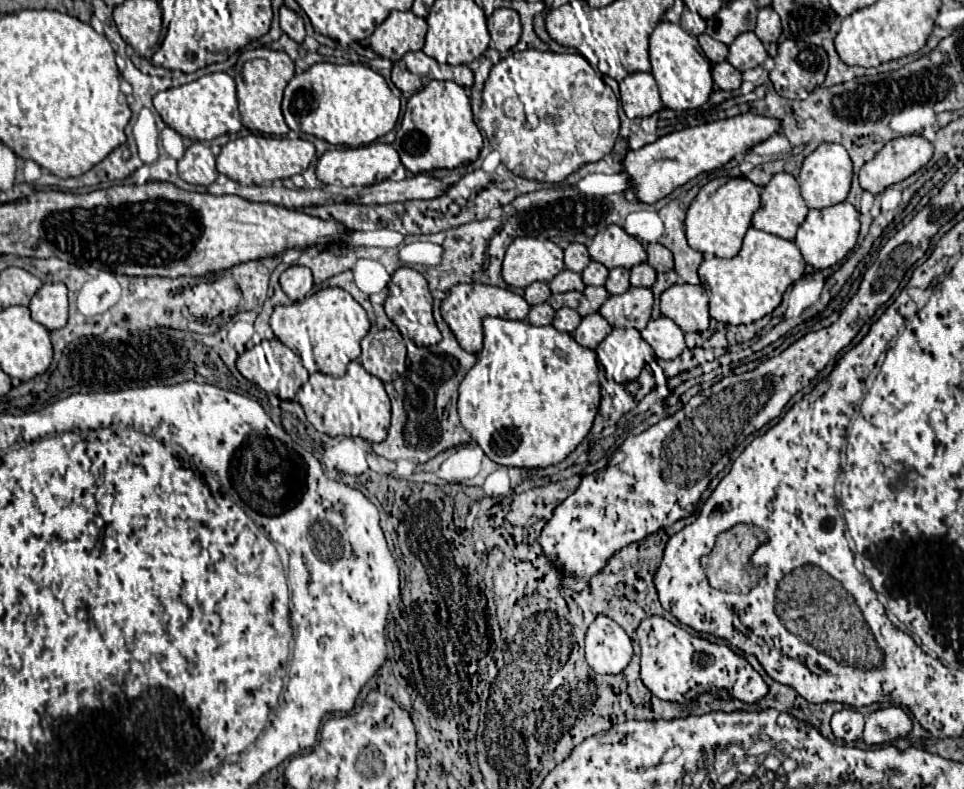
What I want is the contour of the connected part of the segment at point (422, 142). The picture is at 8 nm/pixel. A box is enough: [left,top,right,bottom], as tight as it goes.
[392,81,482,175]

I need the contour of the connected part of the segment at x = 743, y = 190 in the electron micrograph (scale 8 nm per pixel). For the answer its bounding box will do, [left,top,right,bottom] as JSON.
[686,177,760,259]

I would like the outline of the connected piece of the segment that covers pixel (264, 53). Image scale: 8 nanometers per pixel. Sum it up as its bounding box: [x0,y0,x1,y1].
[238,49,294,135]

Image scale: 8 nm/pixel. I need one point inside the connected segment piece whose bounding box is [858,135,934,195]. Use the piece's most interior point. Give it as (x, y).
(898, 159)

